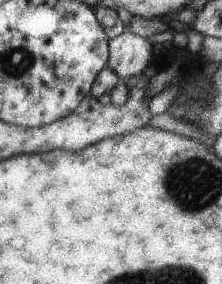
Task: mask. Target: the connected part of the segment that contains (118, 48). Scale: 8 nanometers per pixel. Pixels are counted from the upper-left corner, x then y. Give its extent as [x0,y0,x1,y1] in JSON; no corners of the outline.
[107,31,154,82]

